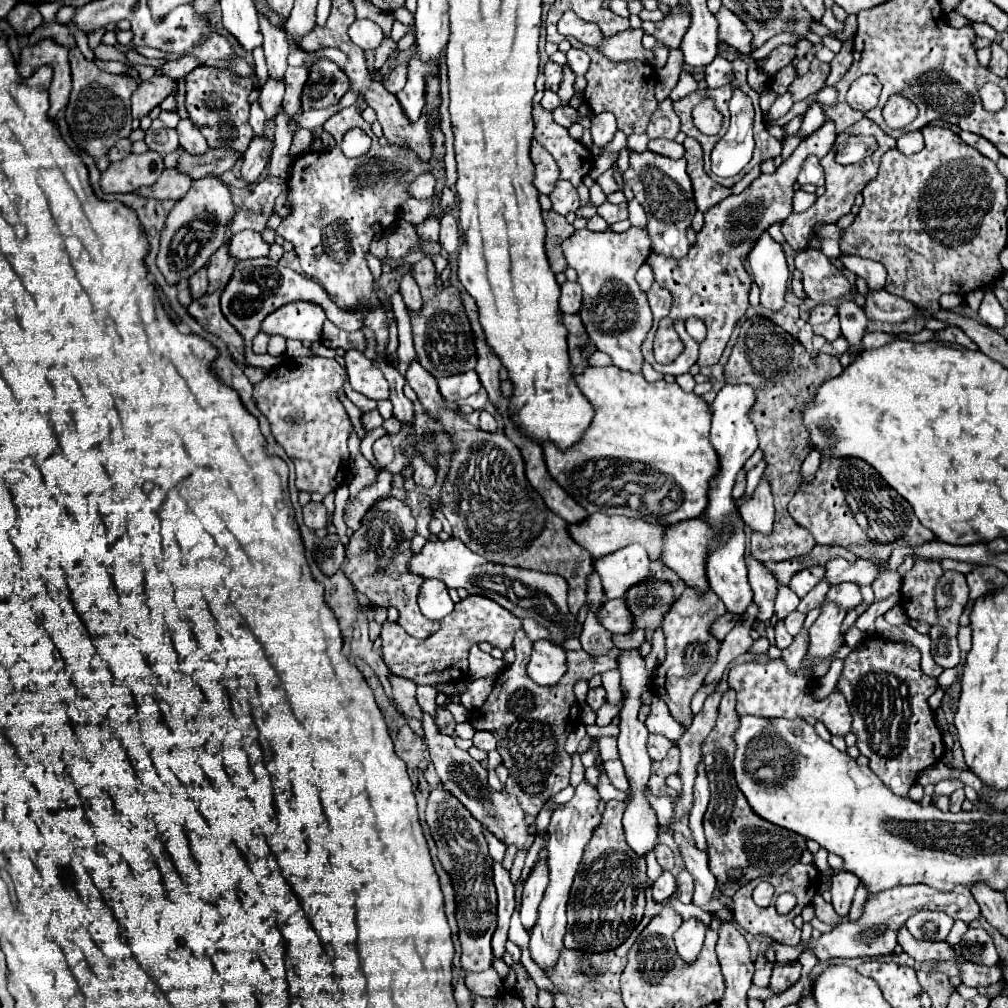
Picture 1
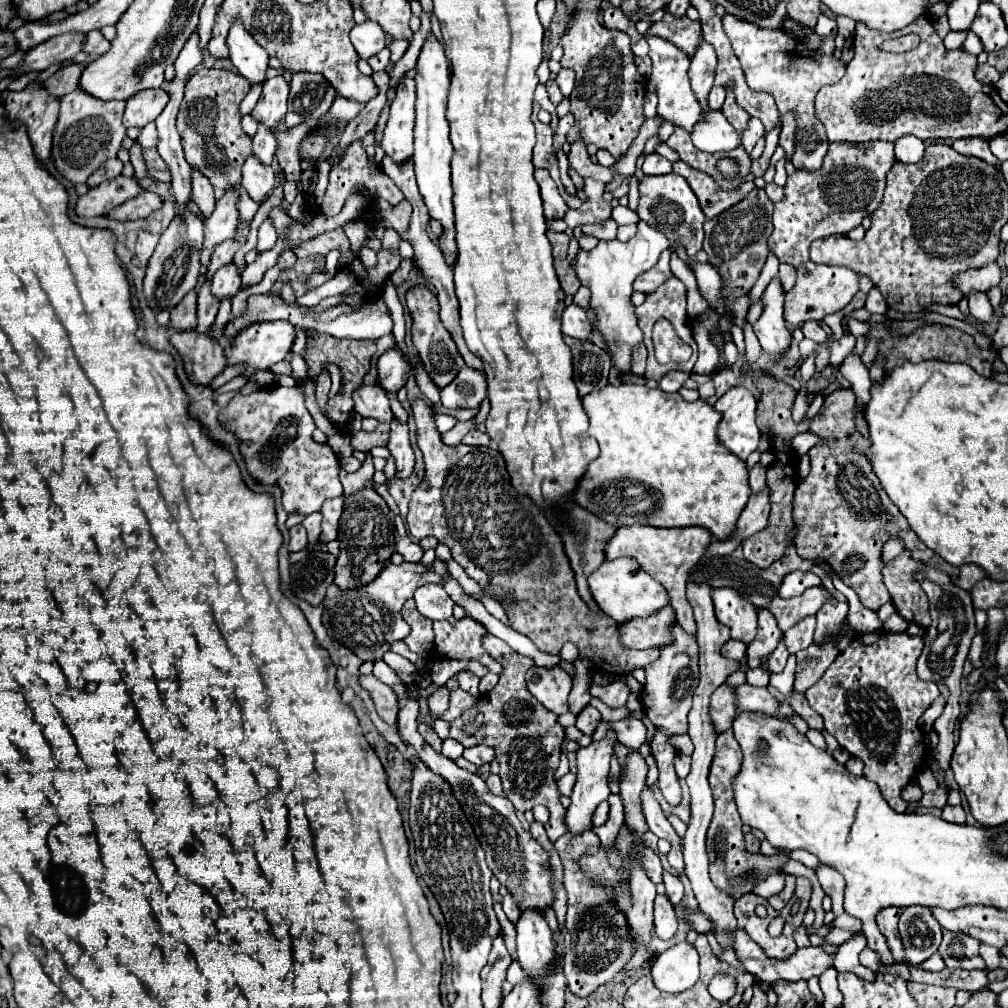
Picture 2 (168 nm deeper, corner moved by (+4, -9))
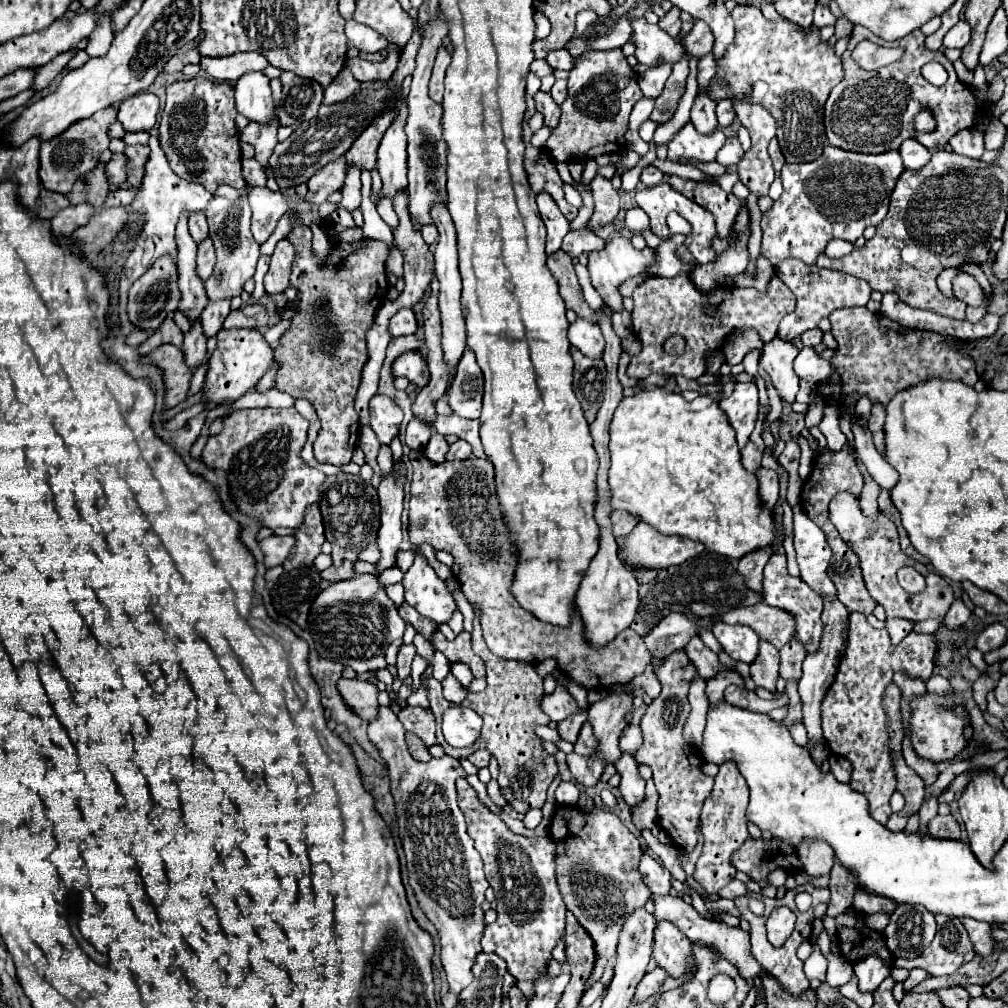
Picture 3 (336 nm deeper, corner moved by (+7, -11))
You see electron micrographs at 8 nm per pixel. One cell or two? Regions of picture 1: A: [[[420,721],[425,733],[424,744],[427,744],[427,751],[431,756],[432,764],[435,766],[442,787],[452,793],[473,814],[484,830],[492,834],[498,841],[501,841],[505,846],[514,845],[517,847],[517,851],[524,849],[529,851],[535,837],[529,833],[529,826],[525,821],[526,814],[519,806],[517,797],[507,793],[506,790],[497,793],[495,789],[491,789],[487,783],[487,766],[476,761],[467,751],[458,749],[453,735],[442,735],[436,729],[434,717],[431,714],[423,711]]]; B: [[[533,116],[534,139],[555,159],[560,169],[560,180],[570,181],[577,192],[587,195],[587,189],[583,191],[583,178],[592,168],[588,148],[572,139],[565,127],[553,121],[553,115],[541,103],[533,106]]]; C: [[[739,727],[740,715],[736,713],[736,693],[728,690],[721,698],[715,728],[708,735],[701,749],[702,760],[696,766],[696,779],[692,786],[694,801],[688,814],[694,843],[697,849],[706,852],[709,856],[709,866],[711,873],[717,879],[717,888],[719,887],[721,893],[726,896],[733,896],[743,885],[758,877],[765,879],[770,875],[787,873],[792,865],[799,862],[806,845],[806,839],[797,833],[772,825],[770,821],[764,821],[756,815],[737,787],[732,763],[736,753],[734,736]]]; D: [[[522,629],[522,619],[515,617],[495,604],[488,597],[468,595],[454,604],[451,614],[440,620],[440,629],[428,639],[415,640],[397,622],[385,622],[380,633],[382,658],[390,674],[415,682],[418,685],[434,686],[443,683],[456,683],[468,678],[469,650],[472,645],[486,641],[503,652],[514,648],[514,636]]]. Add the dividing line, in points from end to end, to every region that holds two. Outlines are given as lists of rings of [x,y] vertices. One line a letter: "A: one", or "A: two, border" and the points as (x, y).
A: one
B: one
C: two, border (702, 760), (709, 784), (709, 804), (702, 820), (707, 843), (706, 851)
D: one

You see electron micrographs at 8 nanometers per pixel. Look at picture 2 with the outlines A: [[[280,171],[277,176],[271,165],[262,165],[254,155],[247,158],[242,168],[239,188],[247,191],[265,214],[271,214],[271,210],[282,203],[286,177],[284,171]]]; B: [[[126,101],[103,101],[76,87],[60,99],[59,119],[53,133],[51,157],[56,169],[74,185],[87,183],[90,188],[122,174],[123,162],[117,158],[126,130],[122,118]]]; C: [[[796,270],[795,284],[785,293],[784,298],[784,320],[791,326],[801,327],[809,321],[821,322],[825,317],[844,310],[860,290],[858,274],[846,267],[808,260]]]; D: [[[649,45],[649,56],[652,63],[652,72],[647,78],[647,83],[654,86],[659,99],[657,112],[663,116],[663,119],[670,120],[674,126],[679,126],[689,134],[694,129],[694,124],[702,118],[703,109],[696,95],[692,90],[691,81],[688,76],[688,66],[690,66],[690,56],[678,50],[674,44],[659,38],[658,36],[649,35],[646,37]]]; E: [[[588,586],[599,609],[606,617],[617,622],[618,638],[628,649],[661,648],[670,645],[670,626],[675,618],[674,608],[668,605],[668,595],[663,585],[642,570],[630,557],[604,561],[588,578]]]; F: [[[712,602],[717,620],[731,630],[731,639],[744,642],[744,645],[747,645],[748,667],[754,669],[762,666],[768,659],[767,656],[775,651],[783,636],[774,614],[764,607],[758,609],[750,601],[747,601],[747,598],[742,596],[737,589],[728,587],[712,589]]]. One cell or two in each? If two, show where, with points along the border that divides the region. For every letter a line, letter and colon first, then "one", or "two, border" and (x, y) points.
A: two, border (276, 175), (275, 185), (260, 205)
B: two, border (115, 157), (107, 159), (86, 181)
C: one
D: one
E: two, border (668, 605), (645, 616), (632, 617), (629, 620), (617, 623)
F: two, border (758, 609), (756, 631), (749, 645)

